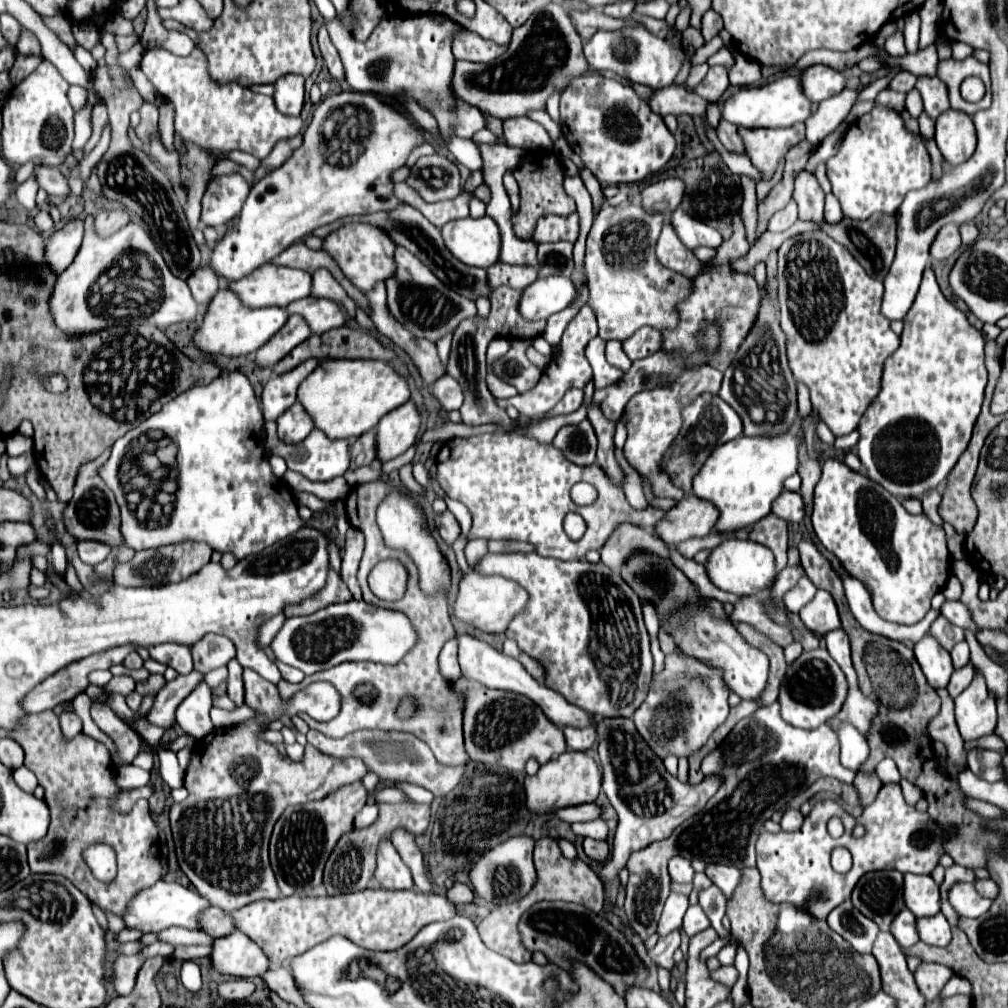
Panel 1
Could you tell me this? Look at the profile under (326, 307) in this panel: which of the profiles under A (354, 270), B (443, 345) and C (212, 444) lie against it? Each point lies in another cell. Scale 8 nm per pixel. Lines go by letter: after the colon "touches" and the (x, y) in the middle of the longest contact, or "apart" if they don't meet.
A: apart
B: apart
C: apart

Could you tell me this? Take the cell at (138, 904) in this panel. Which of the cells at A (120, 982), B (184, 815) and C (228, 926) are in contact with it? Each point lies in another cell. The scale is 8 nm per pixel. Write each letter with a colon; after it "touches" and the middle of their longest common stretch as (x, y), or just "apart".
A: apart
B: touches (200, 893)
C: touches (200, 916)

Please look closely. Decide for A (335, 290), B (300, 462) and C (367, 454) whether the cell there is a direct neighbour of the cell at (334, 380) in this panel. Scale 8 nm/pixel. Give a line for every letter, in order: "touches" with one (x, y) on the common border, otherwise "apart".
A: apart
B: touches (330, 436)
C: touches (364, 432)

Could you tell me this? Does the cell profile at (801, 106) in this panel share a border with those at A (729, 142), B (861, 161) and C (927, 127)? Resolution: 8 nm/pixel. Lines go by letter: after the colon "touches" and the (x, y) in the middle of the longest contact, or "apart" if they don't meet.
A: touches (729, 121)
B: apart
C: apart

